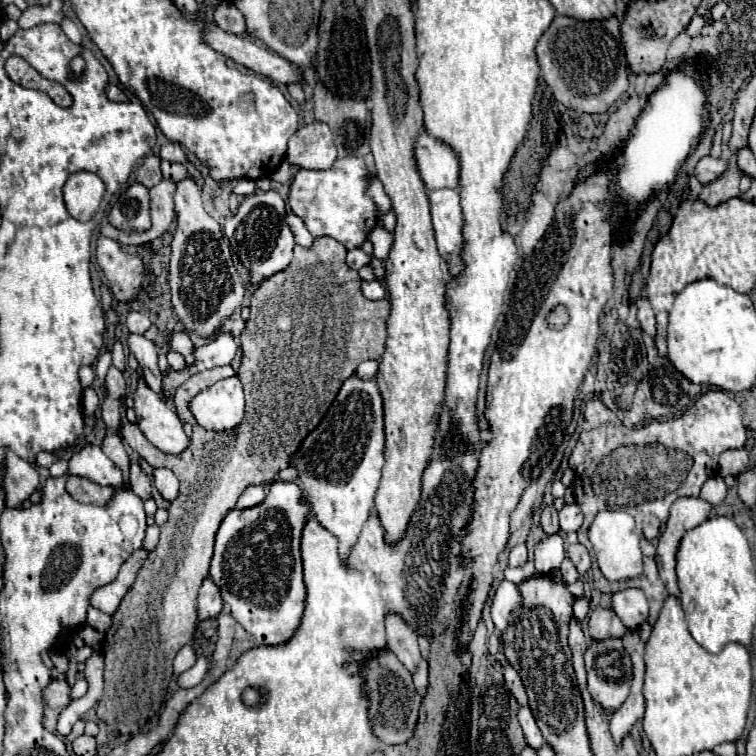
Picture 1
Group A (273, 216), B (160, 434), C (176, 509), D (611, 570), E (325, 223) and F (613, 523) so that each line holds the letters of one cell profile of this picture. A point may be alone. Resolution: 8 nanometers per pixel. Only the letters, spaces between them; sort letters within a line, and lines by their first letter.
A
B
C
D F
E

